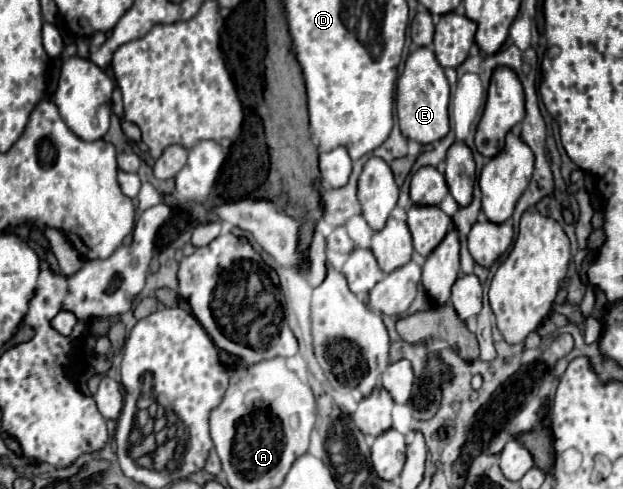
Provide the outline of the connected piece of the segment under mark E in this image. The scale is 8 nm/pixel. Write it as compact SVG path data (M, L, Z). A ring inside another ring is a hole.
M417 48L405 62L405 70L397 80L397 116L401 116L401 134L419 144L431 144L449 132L449 82L435 54L429 48Z

